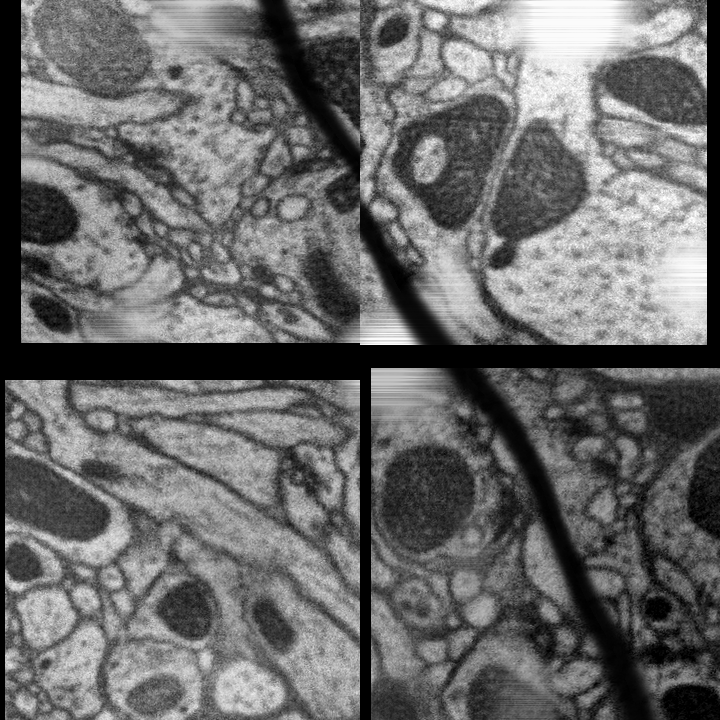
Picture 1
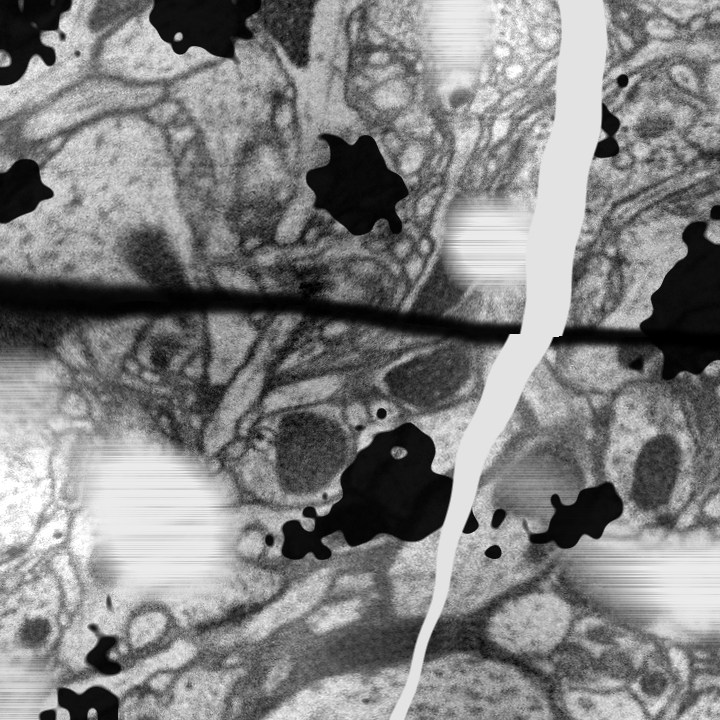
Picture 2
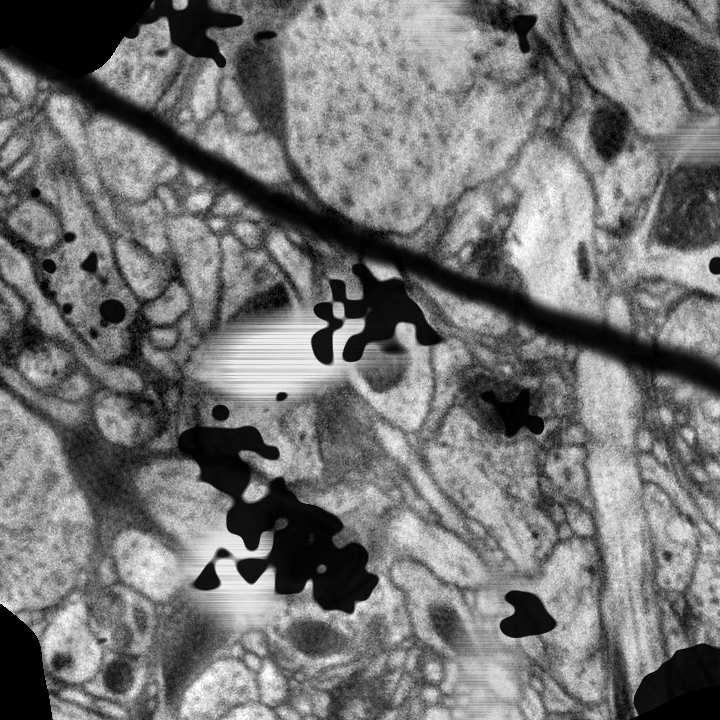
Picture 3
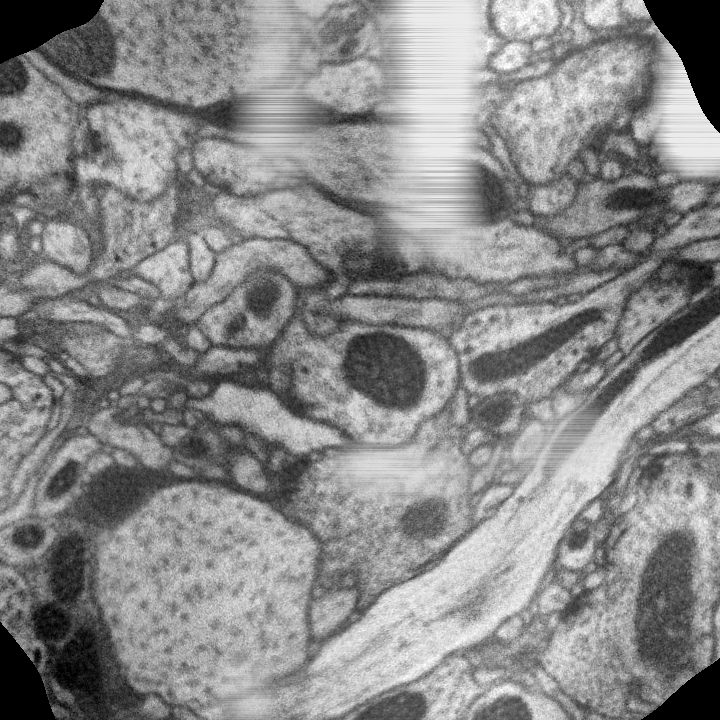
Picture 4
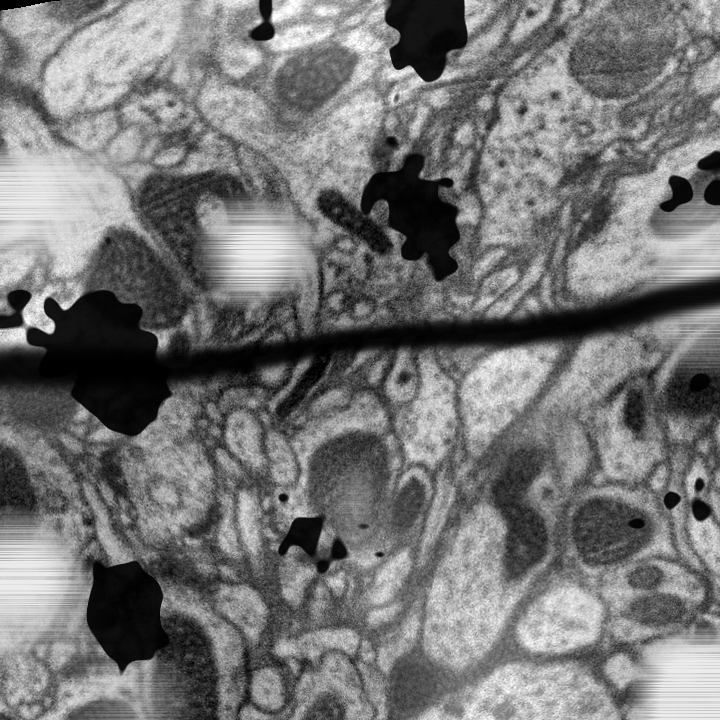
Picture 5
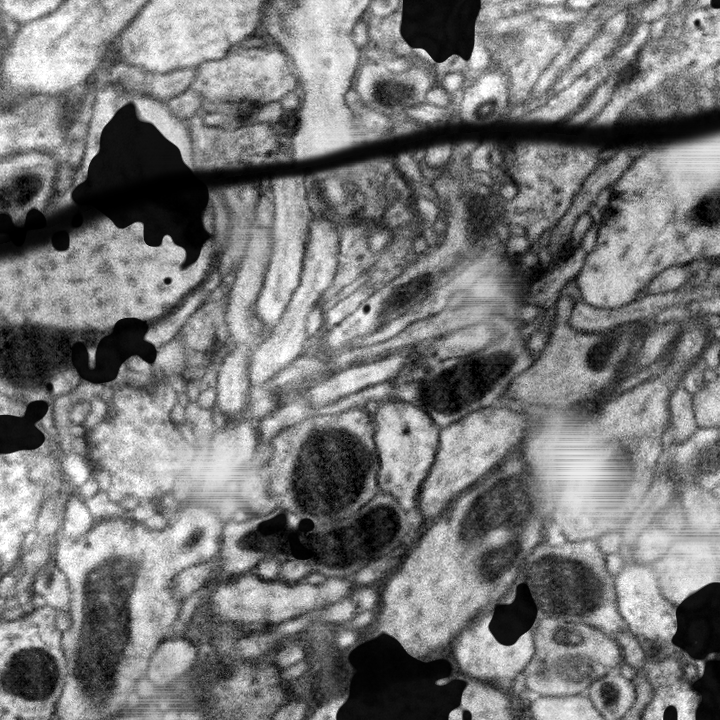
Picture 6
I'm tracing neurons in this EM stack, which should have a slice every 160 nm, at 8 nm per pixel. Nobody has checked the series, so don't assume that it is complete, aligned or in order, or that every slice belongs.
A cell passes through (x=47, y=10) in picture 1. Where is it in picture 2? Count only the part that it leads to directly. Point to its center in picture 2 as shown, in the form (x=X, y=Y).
(x=652, y=128)

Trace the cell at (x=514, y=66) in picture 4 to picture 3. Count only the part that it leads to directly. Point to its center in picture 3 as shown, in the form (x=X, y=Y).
(x=272, y=684)

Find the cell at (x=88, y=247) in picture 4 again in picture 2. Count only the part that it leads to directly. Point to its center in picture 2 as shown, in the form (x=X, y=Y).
(x=146, y=628)

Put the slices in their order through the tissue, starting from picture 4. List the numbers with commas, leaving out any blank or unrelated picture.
4, 3, 2, 6, 5, 1

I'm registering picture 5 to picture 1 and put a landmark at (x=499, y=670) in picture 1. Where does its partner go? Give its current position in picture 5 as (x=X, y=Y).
(x=325, y=677)

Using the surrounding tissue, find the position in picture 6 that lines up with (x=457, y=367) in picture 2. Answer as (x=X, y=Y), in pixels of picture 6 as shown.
(x=471, y=383)

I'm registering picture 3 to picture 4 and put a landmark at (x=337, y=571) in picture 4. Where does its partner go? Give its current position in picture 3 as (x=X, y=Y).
(x=458, y=232)

